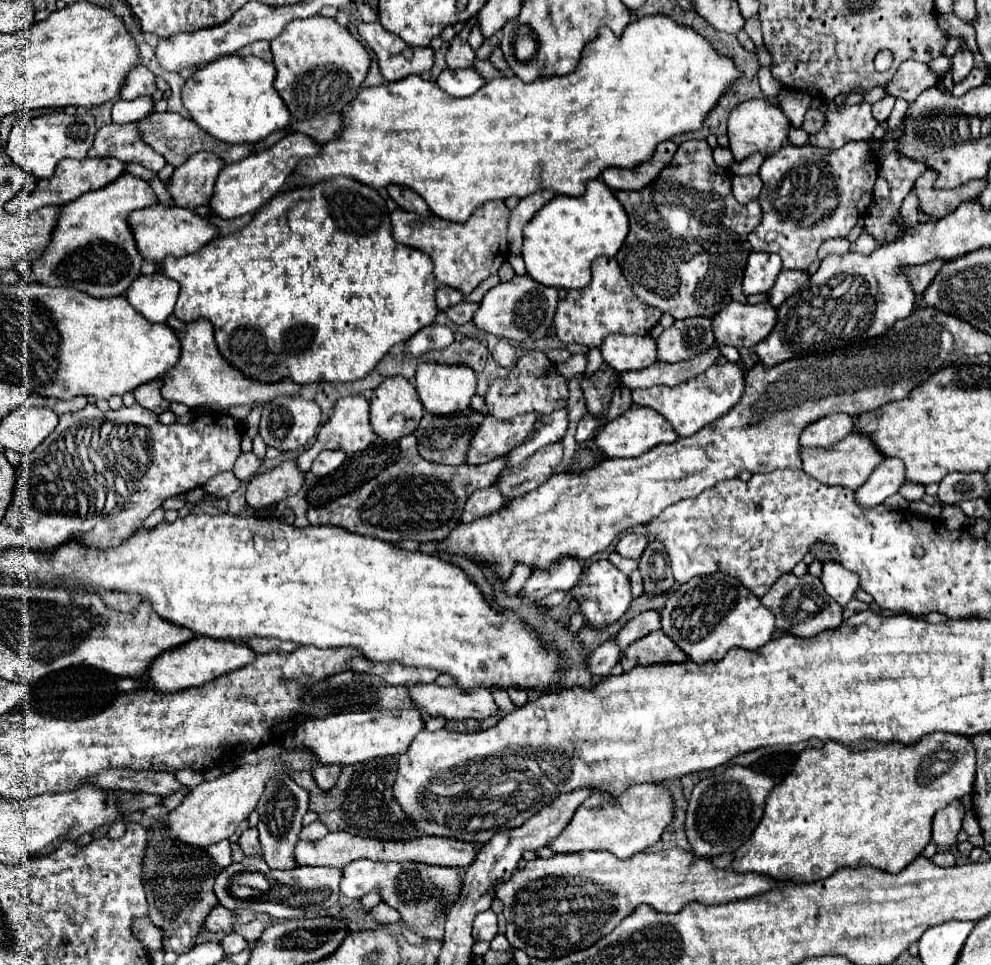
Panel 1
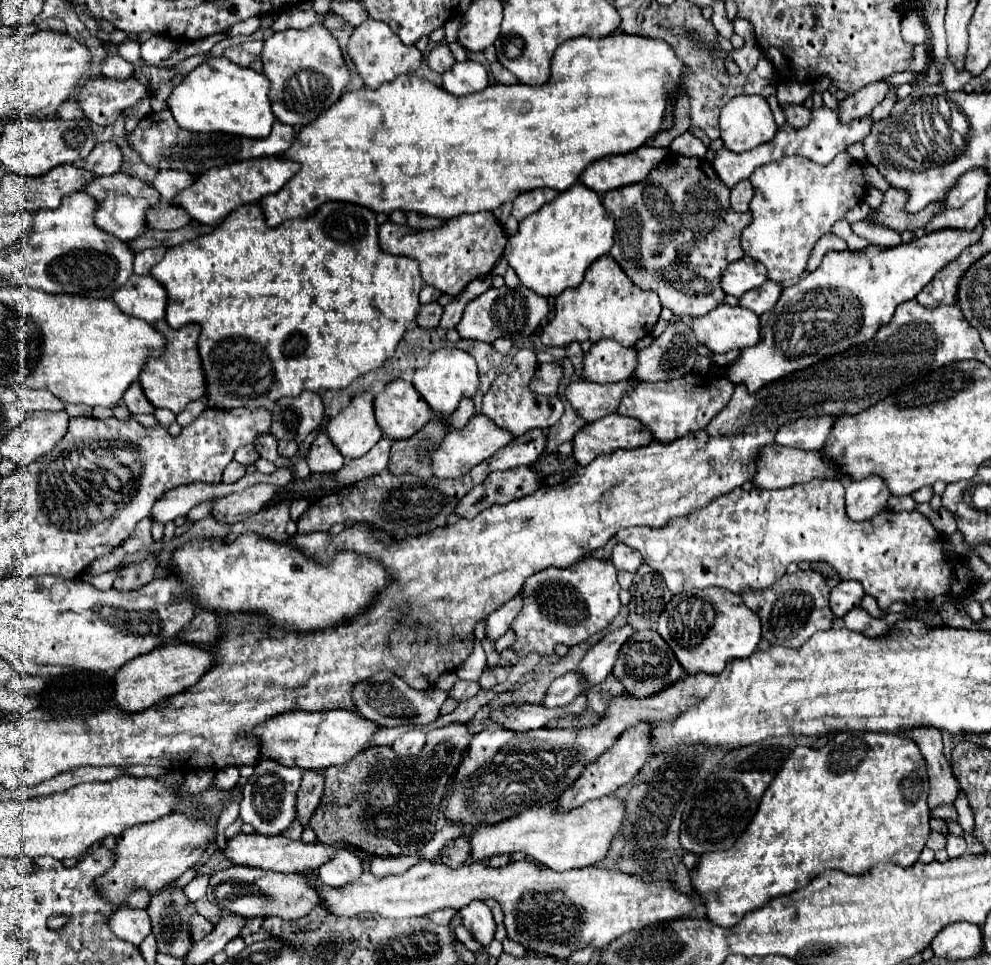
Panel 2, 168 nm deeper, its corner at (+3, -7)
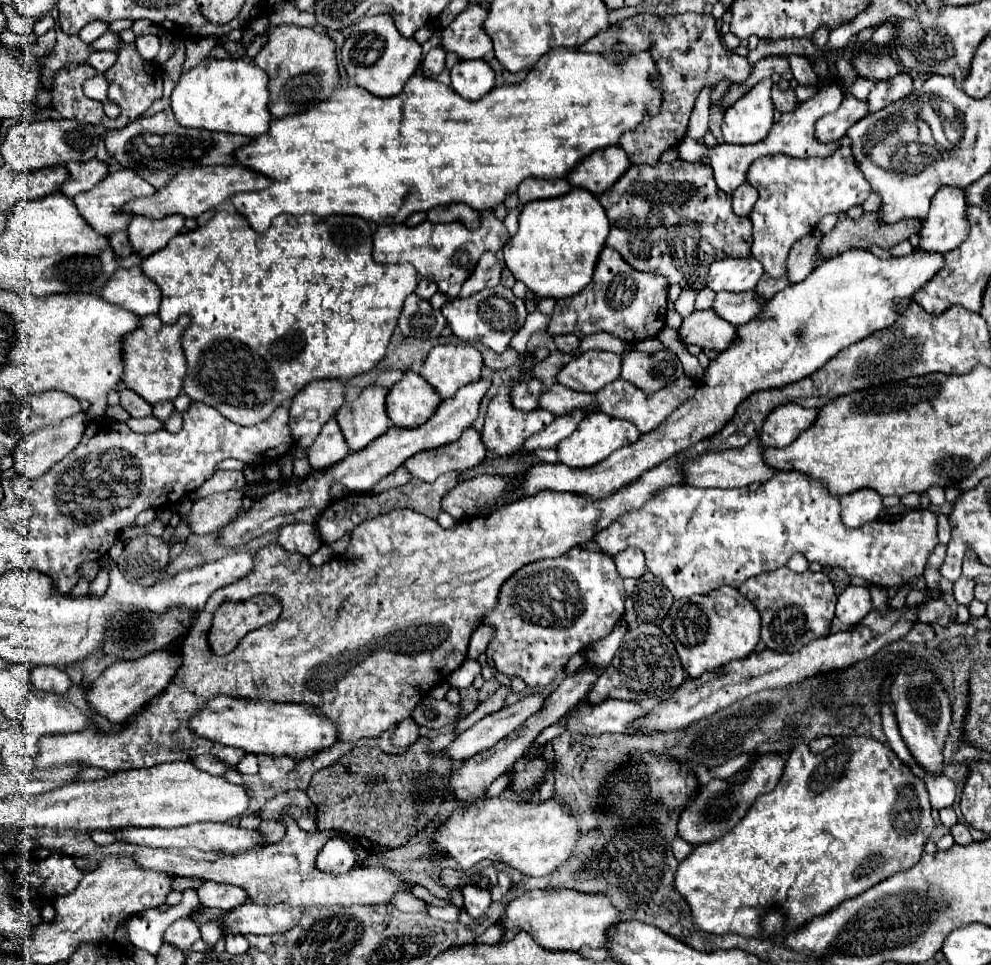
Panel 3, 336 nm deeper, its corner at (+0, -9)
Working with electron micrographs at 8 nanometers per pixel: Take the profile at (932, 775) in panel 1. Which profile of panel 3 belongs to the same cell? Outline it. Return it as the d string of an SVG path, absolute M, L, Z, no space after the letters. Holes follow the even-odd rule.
M849 736L849 738L839 738L835 740L835 744L819 754L813 754L809 750L809 746L799 744L791 750L783 776L779 780L779 784L775 786L773 792L763 794L761 798L757 798L757 804L753 804L753 810L749 810L749 814L741 820L741 826L737 826L737 830L731 830L729 834L725 834L725 838L721 838L721 842L711 842L709 846L697 846L681 864L677 870L677 892L681 896L687 898L691 912L693 912L693 922L711 934L741 934L741 936L757 936L757 914L761 914L761 910L767 910L769 906L777 904L785 908L785 914L791 920L789 928L801 926L805 924L809 918L829 912L829 908L835 908L837 904L841 904L847 898L853 898L861 892L865 892L867 888L875 886L877 882L889 878L895 872L901 872L905 868L911 868L923 854L925 842L933 830L933 818L931 818L931 810L929 810L929 794L925 788L925 782L913 774L911 766L903 764L897 754L887 746L881 744L875 738L867 738L867 736Z

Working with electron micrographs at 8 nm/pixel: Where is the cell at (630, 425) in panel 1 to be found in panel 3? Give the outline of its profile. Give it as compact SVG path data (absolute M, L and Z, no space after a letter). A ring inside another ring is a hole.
M593 412L581 420L579 428L569 438L565 438L557 444L559 460L571 468L591 468L591 466L603 462L605 458L609 458L615 450L637 442L639 436L641 436L641 432L631 422L607 416L603 412Z

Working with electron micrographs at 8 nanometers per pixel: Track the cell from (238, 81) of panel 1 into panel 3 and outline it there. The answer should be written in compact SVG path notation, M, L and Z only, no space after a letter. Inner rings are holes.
M205 58L179 78L171 94L171 110L185 128L205 128L257 138L269 130L271 122L269 78L259 66L243 60Z

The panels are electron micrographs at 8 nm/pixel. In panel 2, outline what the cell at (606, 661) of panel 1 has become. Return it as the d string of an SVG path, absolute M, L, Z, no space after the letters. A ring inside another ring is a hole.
M568 672L560 678L556 678L548 692L544 694L542 706L546 708L554 708L554 706L562 706L562 704L570 704L580 692L586 690L586 684L582 682L582 678L576 672Z

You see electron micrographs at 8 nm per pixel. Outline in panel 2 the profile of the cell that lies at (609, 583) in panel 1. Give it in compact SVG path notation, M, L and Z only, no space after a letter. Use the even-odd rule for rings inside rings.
M586 556L570 568L546 568L530 576L520 592L524 606L512 622L516 634L512 650L520 658L528 654L552 656L558 644L576 646L598 630L604 630L620 612L620 586L616 574L618 570L610 560Z

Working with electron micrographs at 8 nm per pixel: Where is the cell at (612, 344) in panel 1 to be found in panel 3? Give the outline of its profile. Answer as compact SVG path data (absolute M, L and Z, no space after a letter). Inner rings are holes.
M587 350L575 356L565 370L557 376L557 382L577 392L599 392L609 382L621 376L621 356L603 350Z

